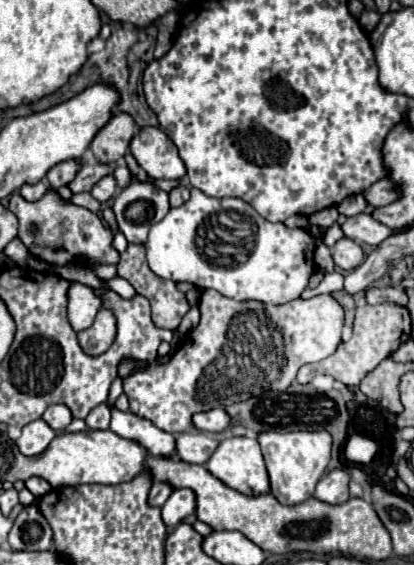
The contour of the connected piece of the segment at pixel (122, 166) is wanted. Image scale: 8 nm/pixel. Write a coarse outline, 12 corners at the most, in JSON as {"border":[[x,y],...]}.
{"border":[[123,158],[115,162],[113,176],[123,190],[131,184],[131,174]]}

